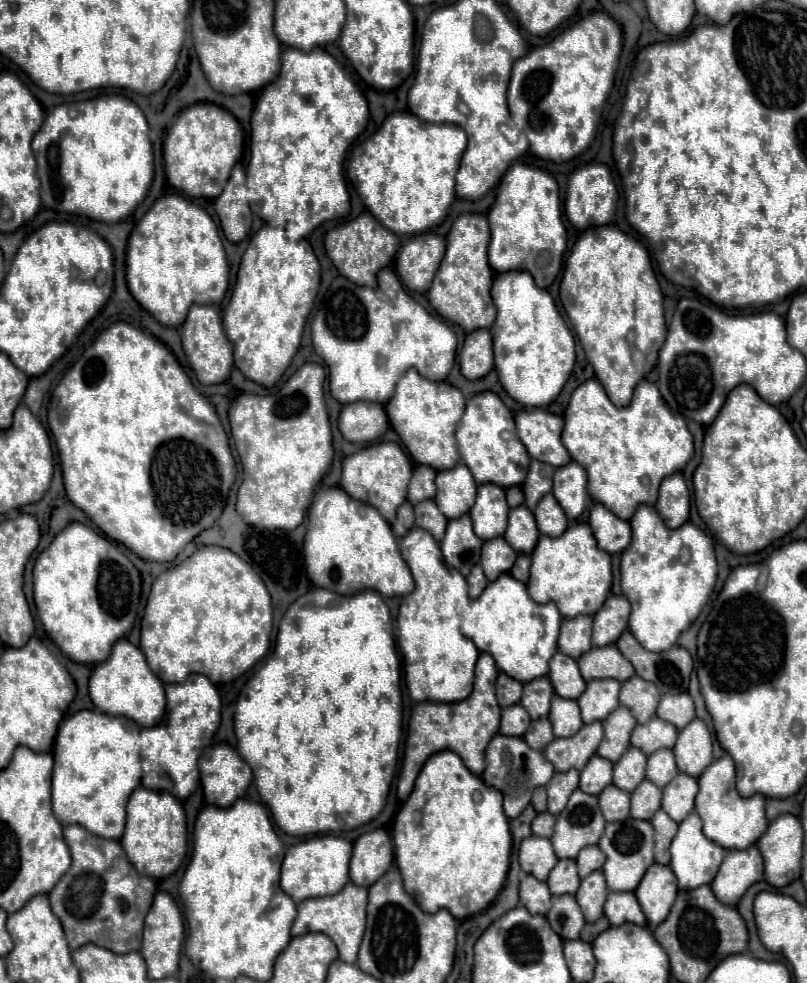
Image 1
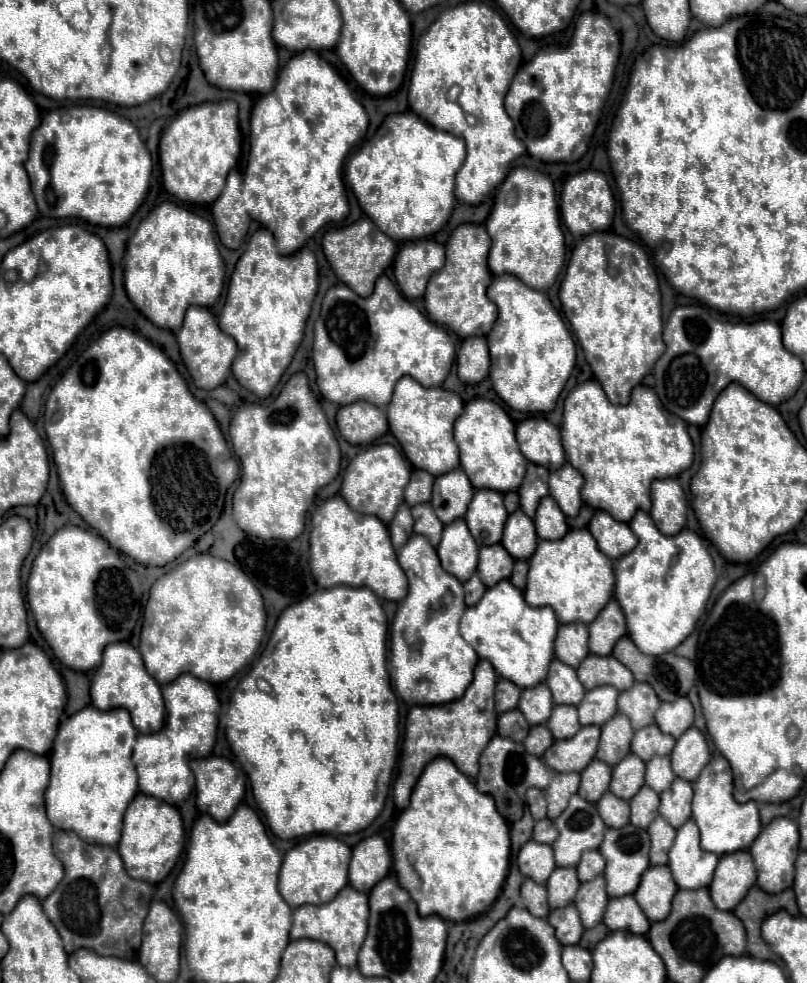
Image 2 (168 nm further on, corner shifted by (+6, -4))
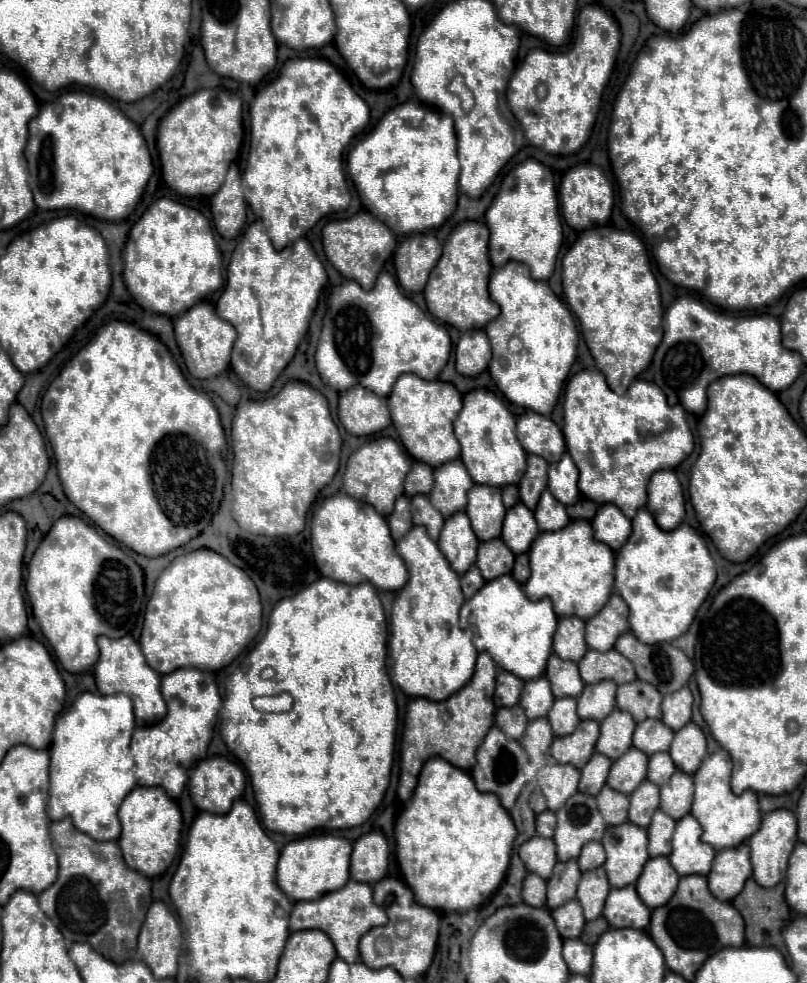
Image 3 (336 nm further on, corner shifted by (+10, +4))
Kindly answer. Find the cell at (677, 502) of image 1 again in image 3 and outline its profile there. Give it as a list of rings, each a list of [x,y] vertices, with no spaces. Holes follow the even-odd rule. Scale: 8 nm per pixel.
[[[658,471],[654,473],[654,477],[650,477],[646,509],[650,509],[656,525],[664,531],[672,531],[682,523],[684,495],[672,471]]]

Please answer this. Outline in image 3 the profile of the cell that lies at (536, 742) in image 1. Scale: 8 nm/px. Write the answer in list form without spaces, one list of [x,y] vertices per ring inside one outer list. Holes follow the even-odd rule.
[[[538,719],[538,721],[530,721],[520,743],[530,755],[546,755],[552,745],[552,739],[554,733],[550,729],[550,723],[546,719]]]

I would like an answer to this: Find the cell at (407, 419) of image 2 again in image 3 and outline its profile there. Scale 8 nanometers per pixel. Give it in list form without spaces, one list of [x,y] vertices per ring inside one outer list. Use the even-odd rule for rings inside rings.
[[[404,373],[394,383],[388,395],[392,425],[398,431],[398,438],[410,457],[428,463],[430,467],[444,465],[446,461],[460,457],[460,443],[454,437],[452,423],[462,409],[462,393],[444,381],[426,381],[418,375]]]

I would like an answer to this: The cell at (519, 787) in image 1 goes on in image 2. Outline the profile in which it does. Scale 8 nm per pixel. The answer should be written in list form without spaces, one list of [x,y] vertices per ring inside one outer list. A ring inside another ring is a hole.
[[[494,735],[490,739],[488,747],[482,751],[482,757],[480,757],[480,773],[478,773],[478,777],[474,781],[476,781],[478,791],[488,793],[488,795],[494,797],[496,807],[502,813],[502,817],[506,817],[506,821],[514,823],[514,821],[518,821],[522,817],[526,791],[530,787],[544,789],[550,783],[550,777],[552,777],[550,769],[544,767],[544,763],[538,757],[526,753],[526,749],[524,749],[522,743],[510,741],[508,737]]]

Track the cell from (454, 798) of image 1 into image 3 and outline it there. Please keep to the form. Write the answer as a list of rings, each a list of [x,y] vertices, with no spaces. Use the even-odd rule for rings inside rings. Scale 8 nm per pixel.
[[[430,757],[422,767],[418,785],[408,807],[396,819],[396,859],[404,881],[414,893],[414,901],[436,911],[464,911],[484,903],[502,883],[508,863],[516,827],[510,813],[500,805],[494,793],[482,793],[476,789],[472,777],[450,765],[442,757]]]

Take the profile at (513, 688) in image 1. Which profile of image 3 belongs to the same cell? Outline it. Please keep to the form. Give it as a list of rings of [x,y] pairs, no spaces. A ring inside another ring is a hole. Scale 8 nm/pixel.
[[[500,671],[496,677],[496,693],[494,693],[494,705],[496,707],[510,707],[518,703],[518,697],[522,693],[524,681],[514,677],[512,673]]]

